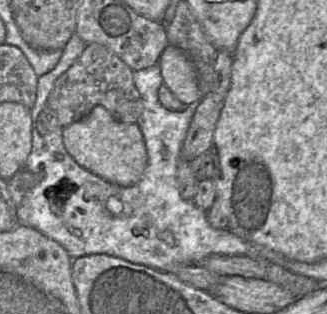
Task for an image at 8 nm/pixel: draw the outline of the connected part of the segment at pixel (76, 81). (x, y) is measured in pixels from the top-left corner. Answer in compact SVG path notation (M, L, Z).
M86 44L80 57L56 80L43 110L37 118L37 129L46 135L65 128L85 117L94 107L102 106L123 123L137 123L143 102L133 81L133 70L110 48Z

